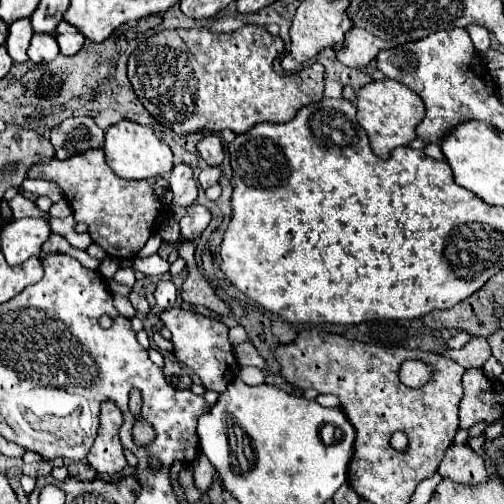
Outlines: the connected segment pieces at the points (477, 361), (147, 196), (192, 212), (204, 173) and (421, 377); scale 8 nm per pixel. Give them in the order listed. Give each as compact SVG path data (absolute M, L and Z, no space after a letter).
M472 337L462 349L446 349L440 355L456 361L464 369L472 369L472 367L482 367L482 363L490 357L490 349L486 345L486 339Z
M88 149L64 161L52 159L46 163L36 163L30 167L26 177L58 183L74 209L76 221L86 223L92 241L98 243L114 259L134 259L148 237L154 233L154 225L160 215L166 215L164 203L152 197L152 187L156 179L120 179L106 165L102 149Z
M190 205L188 213L180 219L180 231L182 231L182 239L186 241L194 241L198 239L204 229L210 225L210 211L204 205Z
M204 165L204 167L202 167L202 171L200 171L200 175L198 175L198 179L200 179L200 185L202 185L204 189L208 189L210 185L218 183L220 175L222 175L222 173L220 173L220 169L218 169L218 167Z
M406 361L400 367L400 381L408 387L418 387L430 379L430 373L432 369L426 369L426 365L422 365L420 361Z

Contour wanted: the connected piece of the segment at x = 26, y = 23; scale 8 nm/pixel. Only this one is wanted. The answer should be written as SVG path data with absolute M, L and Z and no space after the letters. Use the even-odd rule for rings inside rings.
M18 19L10 25L6 49L16 63L24 63L28 59L26 51L28 51L32 35L34 35L34 31L32 31L32 25L30 25L30 19Z

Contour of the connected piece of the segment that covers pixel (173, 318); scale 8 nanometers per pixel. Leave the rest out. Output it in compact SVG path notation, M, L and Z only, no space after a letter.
M182 307L166 309L160 315L160 319L164 321L164 325L172 333L172 343L176 347L176 357L198 375L198 379L200 379L200 383L206 391L224 393L228 383L238 373L238 363L236 363L236 357L234 357L230 341L228 341L228 327L224 323L220 323L218 319L196 315L192 311L182 309Z

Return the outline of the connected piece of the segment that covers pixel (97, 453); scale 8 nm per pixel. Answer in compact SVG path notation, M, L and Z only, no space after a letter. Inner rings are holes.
M106 401L100 413L98 437L88 453L90 465L100 475L114 475L126 467L126 457L122 453L122 443L118 439L120 425L122 425L120 409L112 401Z

